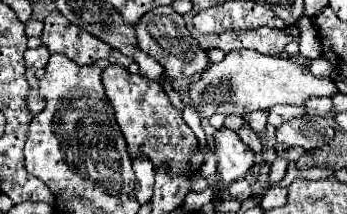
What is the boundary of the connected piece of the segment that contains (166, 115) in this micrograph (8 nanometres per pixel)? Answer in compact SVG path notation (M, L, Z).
M109 64L101 74L105 94L111 100L117 124L127 140L129 154L141 152L153 162L153 166L167 164L171 172L185 174L189 178L195 172L199 172L201 164L205 162L199 150L199 142L191 128L181 118L181 112L169 104L169 98L165 96L163 88L141 74L131 74L121 64Z

